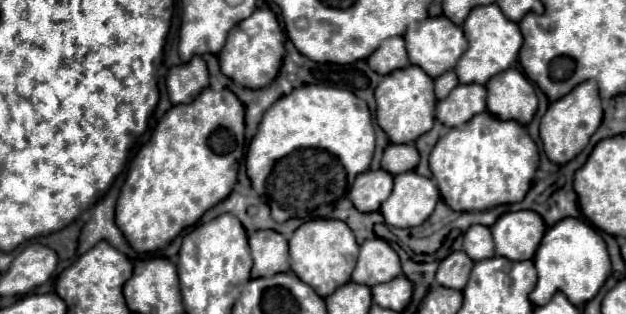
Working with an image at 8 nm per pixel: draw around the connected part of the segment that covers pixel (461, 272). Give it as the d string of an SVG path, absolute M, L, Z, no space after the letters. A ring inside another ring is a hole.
M452 252L440 262L438 272L436 272L436 282L446 288L464 290L472 266L474 262L464 252Z

